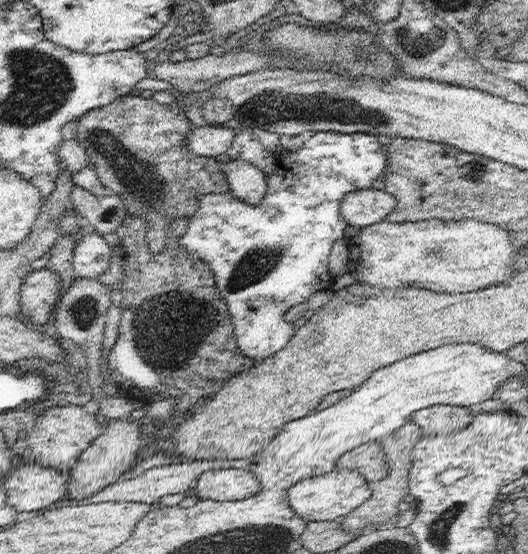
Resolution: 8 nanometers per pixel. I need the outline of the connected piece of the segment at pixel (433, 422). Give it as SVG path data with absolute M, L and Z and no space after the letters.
M434 404L412 414L414 424L420 426L422 436L426 434L452 434L468 426L474 418L474 412L468 406L454 404Z

